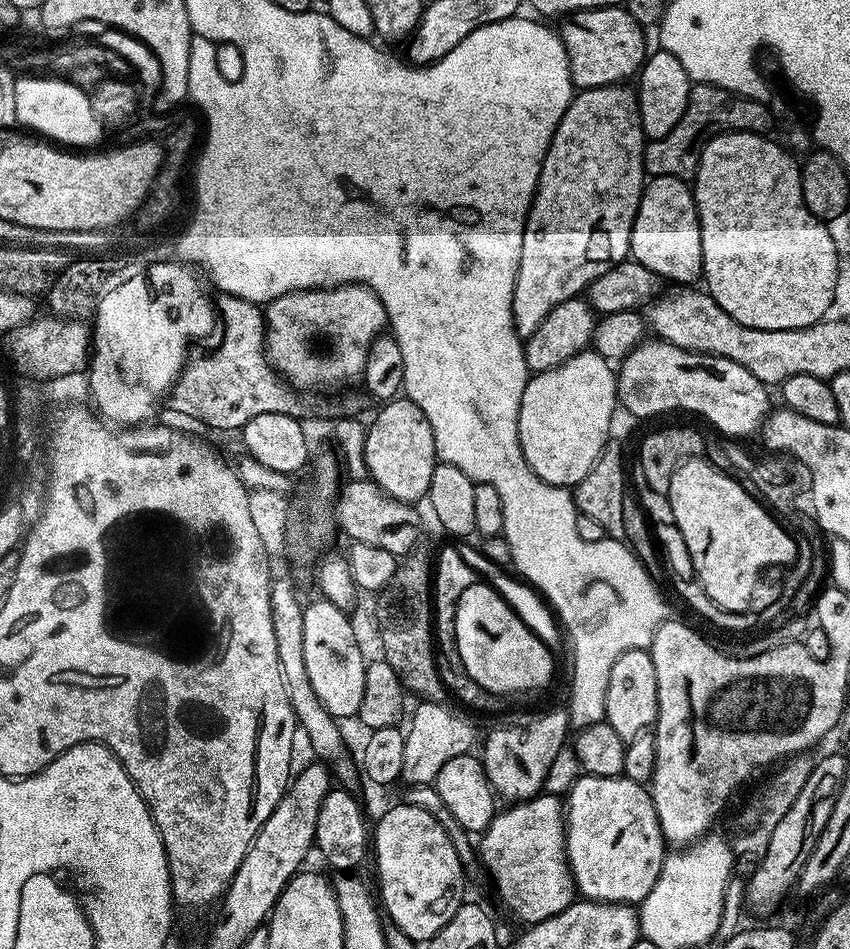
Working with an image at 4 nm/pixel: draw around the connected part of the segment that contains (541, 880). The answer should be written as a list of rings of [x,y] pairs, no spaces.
[[[541,794],[533,796],[531,800],[521,800],[508,806],[508,809],[497,811],[496,815],[492,817],[492,821],[488,823],[487,828],[484,829],[482,835],[478,840],[478,860],[486,871],[490,879],[496,883],[496,892],[500,895],[500,900],[517,916],[520,920],[525,920],[525,925],[531,926],[542,922],[551,916],[557,916],[562,910],[566,910],[577,899],[578,893],[576,890],[576,881],[572,878],[572,870],[568,866],[568,850],[566,847],[566,804],[560,796],[549,796]]]

